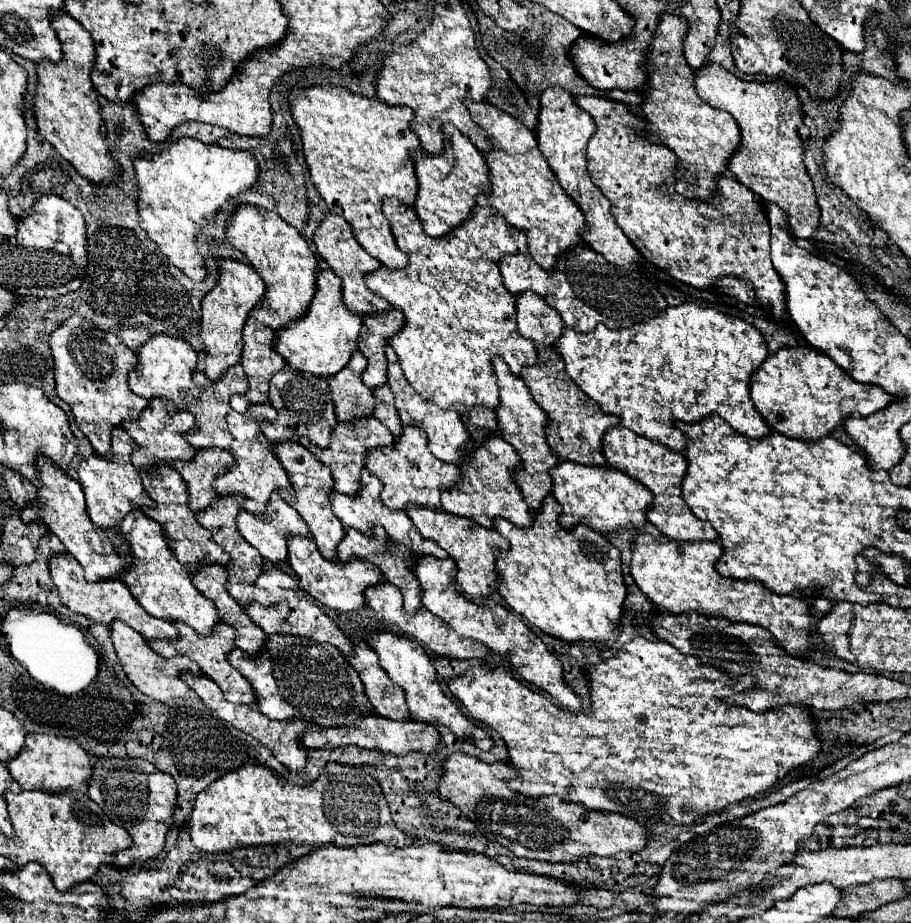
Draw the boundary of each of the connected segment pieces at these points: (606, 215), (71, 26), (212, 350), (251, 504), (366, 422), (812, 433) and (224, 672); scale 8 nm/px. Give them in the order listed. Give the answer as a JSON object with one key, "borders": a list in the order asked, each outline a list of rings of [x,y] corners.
{"borders":[[[[554,87],[554,89],[546,89],[542,95],[540,95],[540,115],[538,115],[538,127],[536,127],[536,139],[538,139],[538,147],[542,151],[542,155],[548,159],[548,165],[552,169],[552,173],[556,175],[560,187],[580,205],[584,217],[586,217],[586,231],[582,231],[582,239],[584,243],[590,247],[590,249],[596,249],[598,253],[602,253],[606,257],[606,261],[614,261],[616,265],[626,265],[628,269],[634,269],[634,271],[640,271],[640,261],[642,261],[642,255],[638,253],[638,249],[632,245],[632,241],[624,235],[624,231],[618,227],[614,215],[610,213],[610,201],[598,191],[598,187],[592,183],[590,175],[588,175],[588,169],[586,169],[586,143],[588,143],[588,137],[592,137],[596,131],[594,127],[594,121],[590,119],[590,115],[586,111],[582,111],[576,103],[574,103],[574,97],[566,91],[566,89],[560,89],[560,87]]],[[[66,11],[54,13],[54,31],[62,41],[62,63],[42,61],[42,65],[36,65],[38,85],[32,111],[38,129],[54,145],[54,149],[78,169],[82,177],[90,179],[92,183],[112,181],[118,173],[118,165],[108,153],[104,125],[98,109],[98,93],[90,81],[90,69],[94,65],[92,37]]],[[[216,257],[218,265],[218,283],[214,289],[206,293],[202,299],[202,323],[200,323],[200,335],[206,349],[206,377],[220,379],[222,373],[240,363],[242,357],[242,327],[248,319],[248,313],[254,309],[254,305],[264,295],[264,281],[254,271],[254,267],[244,265],[236,259],[224,259]]],[[[254,403],[254,405],[250,405],[250,411],[246,411],[246,413],[230,411],[226,415],[228,429],[234,435],[234,443],[230,445],[230,453],[234,457],[234,467],[230,467],[228,473],[224,473],[222,477],[218,477],[214,481],[214,489],[220,495],[242,493],[244,495],[244,503],[242,505],[244,505],[246,511],[250,511],[250,513],[264,513],[266,503],[270,499],[270,493],[278,491],[278,489],[288,489],[290,491],[290,479],[288,479],[284,467],[280,465],[280,461],[276,459],[276,455],[272,453],[264,433],[260,433],[256,439],[252,439],[254,419],[274,421],[276,419],[276,409],[270,403]]],[[[366,417],[362,421],[354,421],[354,425],[346,425],[346,423],[338,421],[338,425],[330,437],[328,447],[318,447],[318,445],[306,441],[306,437],[300,437],[300,443],[304,447],[308,447],[308,451],[314,453],[320,463],[326,463],[330,467],[330,473],[334,479],[334,489],[338,489],[340,493],[346,493],[346,495],[356,495],[360,489],[360,471],[362,471],[364,461],[366,461],[366,449],[392,445],[394,435],[376,417]]],[[[782,347],[776,355],[768,355],[750,377],[750,397],[772,429],[802,441],[818,441],[840,427],[848,415],[860,413],[866,417],[894,401],[882,387],[854,381],[814,347]]],[[[218,621],[218,629],[214,633],[210,633],[210,637],[198,637],[198,633],[194,633],[194,629],[190,629],[190,625],[174,625],[178,629],[178,637],[176,639],[154,639],[150,641],[150,647],[162,655],[162,657],[176,657],[176,655],[188,655],[192,661],[198,663],[198,667],[202,669],[202,673],[206,677],[210,677],[226,695],[226,699],[230,703],[242,703],[242,705],[250,705],[256,707],[256,697],[252,687],[248,685],[248,681],[226,661],[228,653],[234,649],[234,627]]]]}

